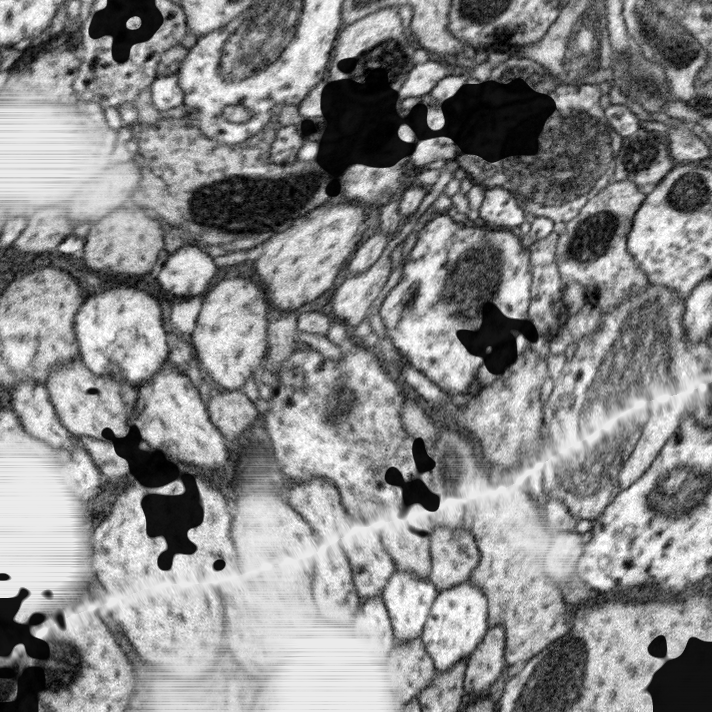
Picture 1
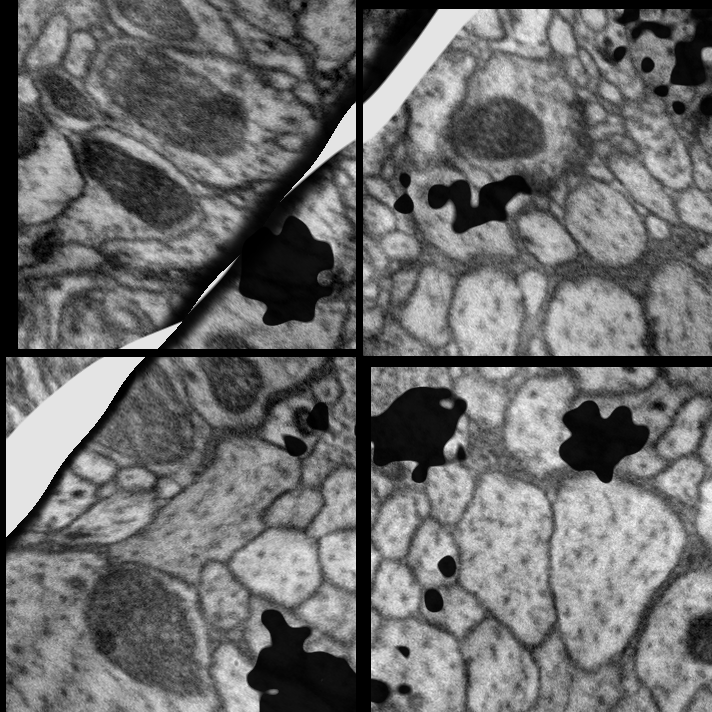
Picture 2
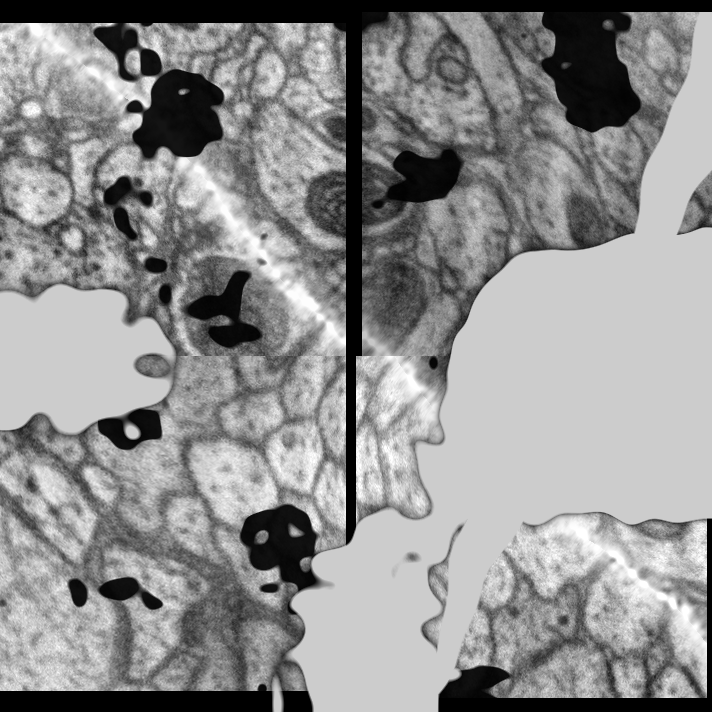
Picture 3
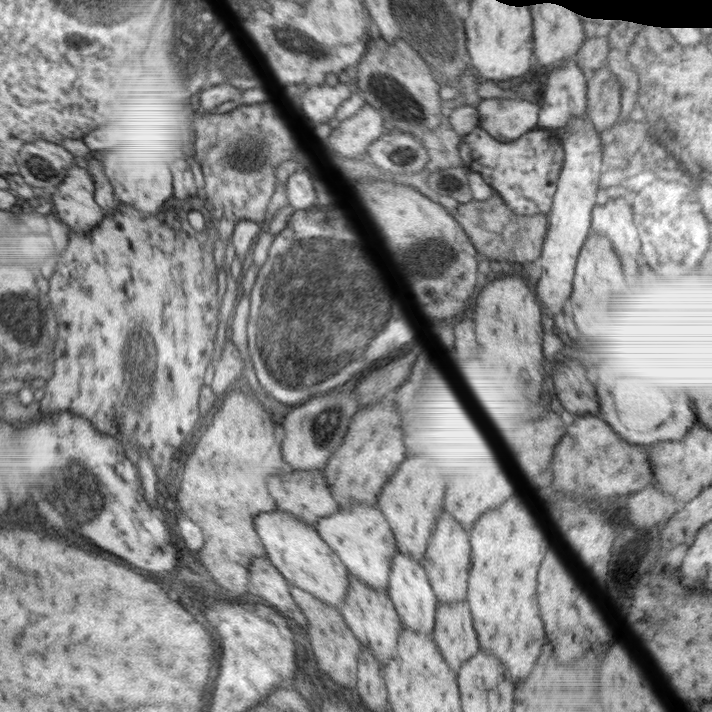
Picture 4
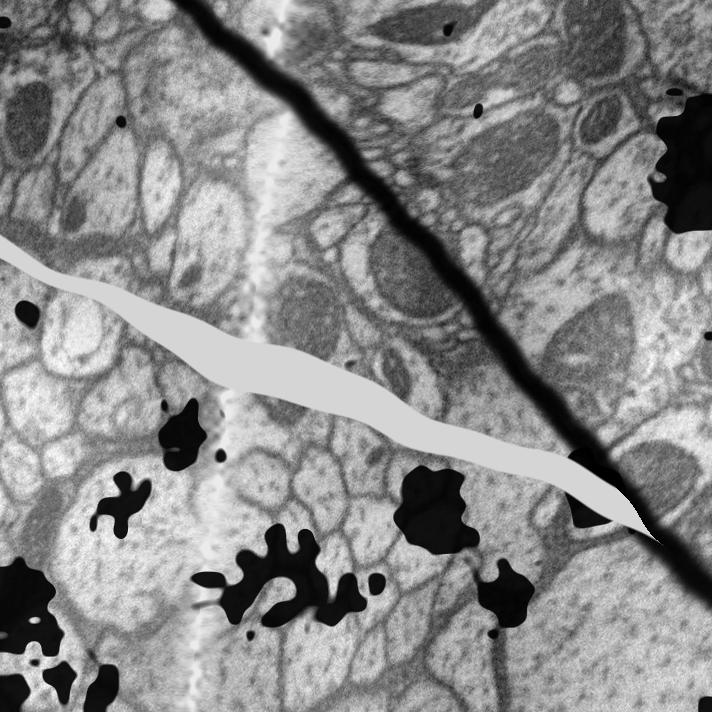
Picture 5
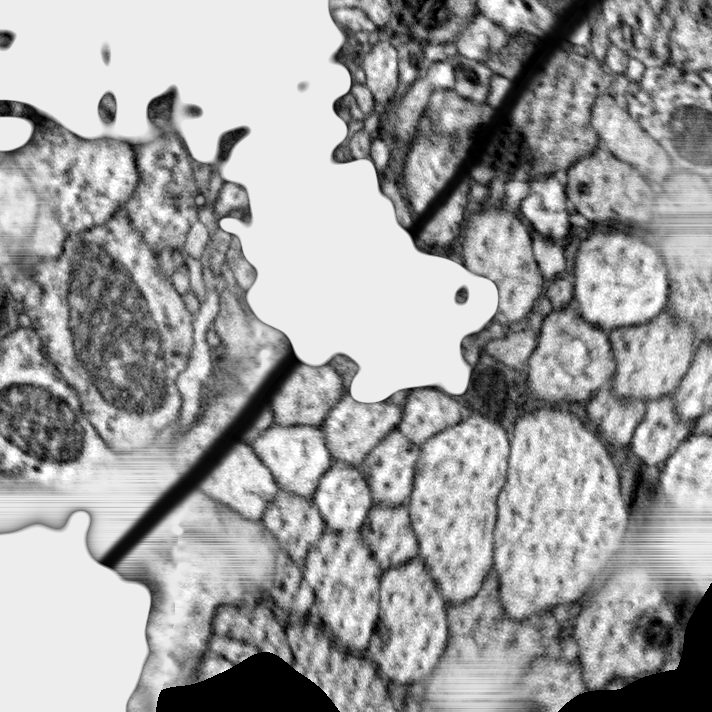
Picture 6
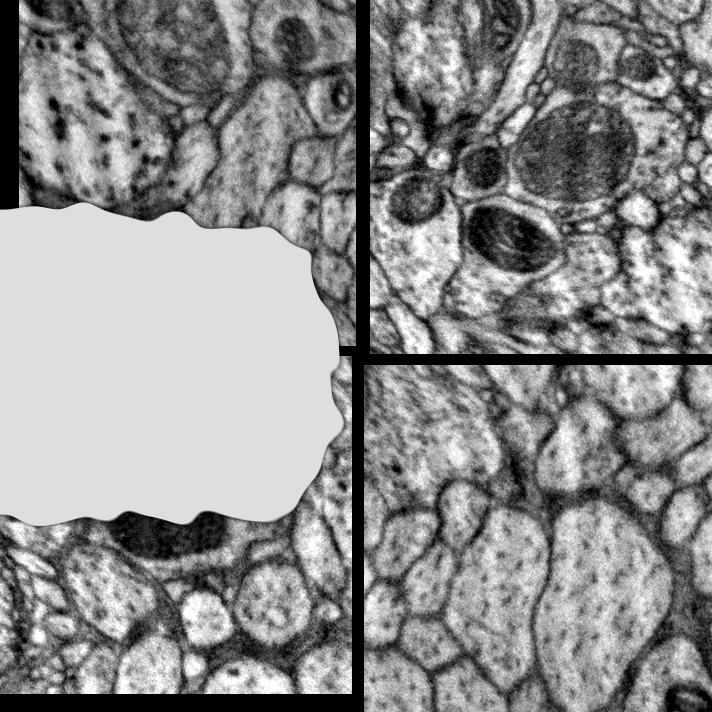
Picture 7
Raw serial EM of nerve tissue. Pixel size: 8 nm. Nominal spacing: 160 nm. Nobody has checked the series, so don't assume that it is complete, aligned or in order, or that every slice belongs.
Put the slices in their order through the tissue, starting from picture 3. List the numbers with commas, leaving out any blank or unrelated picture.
3, 4, 5, 6, 1, 7, 2

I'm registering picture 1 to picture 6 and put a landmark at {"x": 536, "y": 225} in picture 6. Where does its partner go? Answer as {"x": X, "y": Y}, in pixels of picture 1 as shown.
{"x": 199, "y": 270}

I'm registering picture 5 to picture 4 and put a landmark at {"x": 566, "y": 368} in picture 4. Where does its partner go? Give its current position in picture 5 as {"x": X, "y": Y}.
{"x": 148, "y": 252}

